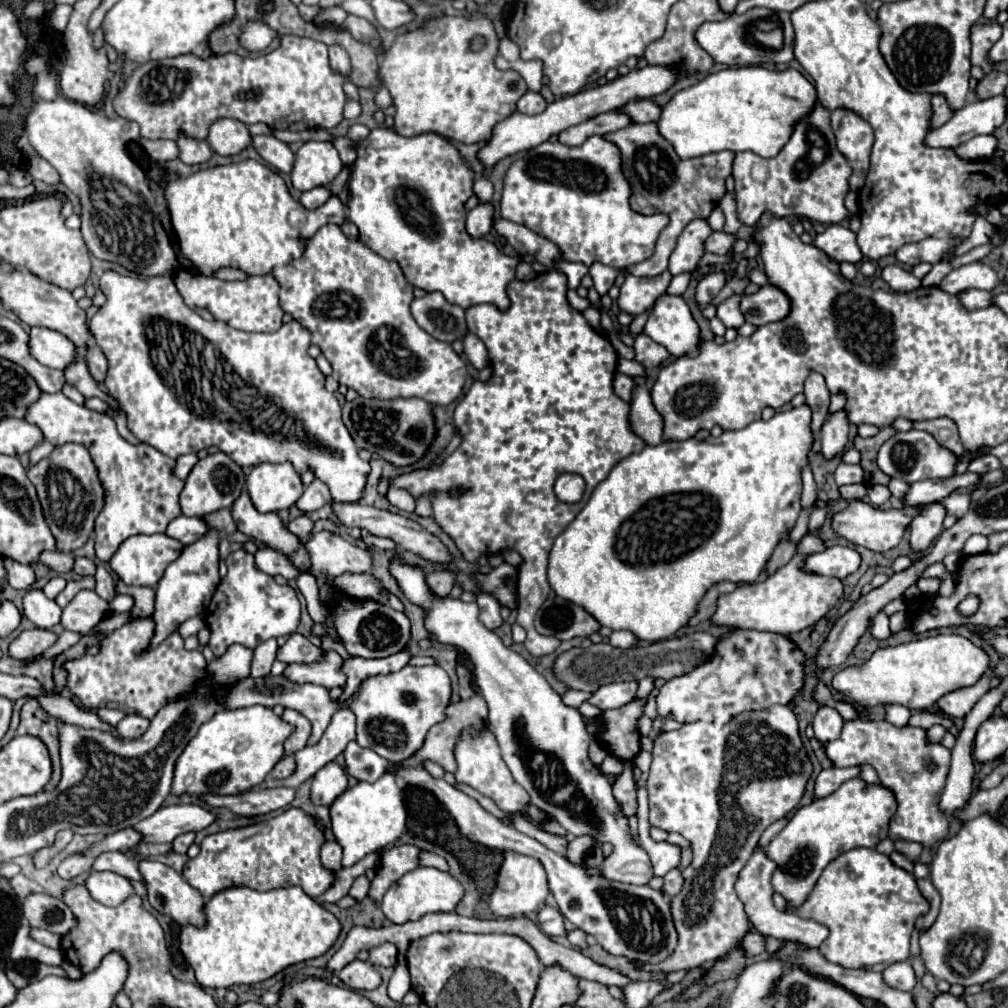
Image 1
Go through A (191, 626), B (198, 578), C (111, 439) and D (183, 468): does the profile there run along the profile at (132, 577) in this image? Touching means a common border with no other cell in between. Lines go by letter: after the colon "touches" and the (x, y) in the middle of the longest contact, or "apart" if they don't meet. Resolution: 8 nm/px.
A: apart
B: touches (169, 564)
C: touches (134, 535)
D: apart

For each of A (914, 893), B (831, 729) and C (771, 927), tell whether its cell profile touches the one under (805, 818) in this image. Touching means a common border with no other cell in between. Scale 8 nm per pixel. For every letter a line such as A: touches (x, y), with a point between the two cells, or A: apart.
A: touches (827, 865)
B: apart
C: touches (774, 871)

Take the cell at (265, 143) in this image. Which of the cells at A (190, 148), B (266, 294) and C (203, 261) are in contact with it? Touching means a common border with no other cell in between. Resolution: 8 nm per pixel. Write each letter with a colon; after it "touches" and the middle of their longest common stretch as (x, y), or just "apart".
A: apart
B: apart
C: touches (271, 166)

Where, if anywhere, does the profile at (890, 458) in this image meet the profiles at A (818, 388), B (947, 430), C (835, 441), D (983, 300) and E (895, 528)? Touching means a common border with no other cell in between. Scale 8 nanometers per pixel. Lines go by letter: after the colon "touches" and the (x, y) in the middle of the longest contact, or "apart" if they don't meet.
A: apart
B: touches (937, 440)
C: apart
D: apart
E: apart

